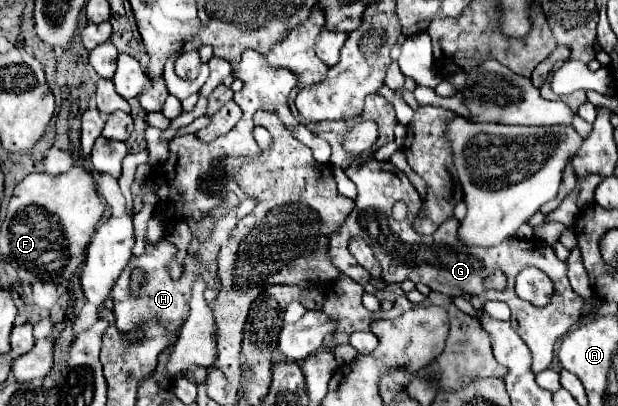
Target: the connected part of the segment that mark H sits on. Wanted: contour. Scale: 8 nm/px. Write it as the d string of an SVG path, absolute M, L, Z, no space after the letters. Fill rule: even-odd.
M166 238L158 240L156 244L146 244L146 250L140 254L140 256L132 256L128 266L122 270L120 278L116 280L114 288L112 288L112 302L114 302L114 318L116 318L116 328L120 332L130 332L134 328L140 328L146 320L158 320L162 324L166 324L166 328L180 328L186 318L188 318L188 302L190 302L190 296L192 296L192 288L194 288L194 282L196 280L204 280L208 288L214 288L214 280L206 278L204 276L204 264L200 262L200 258L194 254L194 252L188 252L186 258L184 258L184 272L180 276L180 280L174 280L168 272L168 266L170 262L174 260L178 248L174 244L170 244ZM134 268L142 268L146 272L146 286L140 288L142 294L138 296L132 296L128 286L130 286L130 274Z

